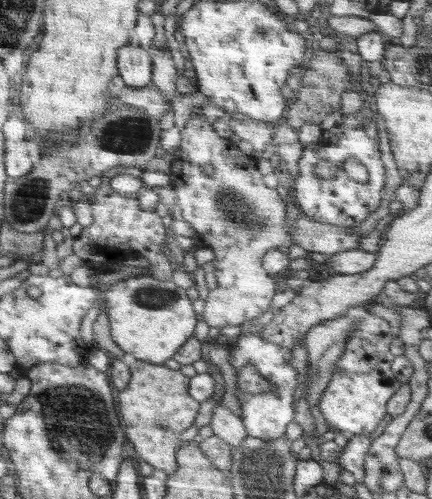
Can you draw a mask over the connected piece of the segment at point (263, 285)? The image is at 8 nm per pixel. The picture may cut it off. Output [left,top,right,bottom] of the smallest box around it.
[172,116,360,332]

